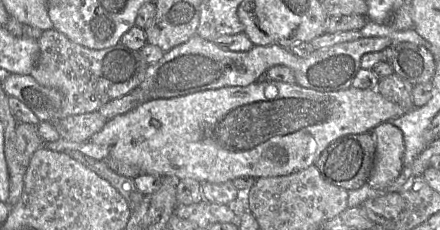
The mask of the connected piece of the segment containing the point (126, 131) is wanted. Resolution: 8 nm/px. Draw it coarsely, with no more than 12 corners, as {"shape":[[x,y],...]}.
{"shape":[[266,80],[150,99],[90,141],[224,183],[314,165],[406,112]]}

